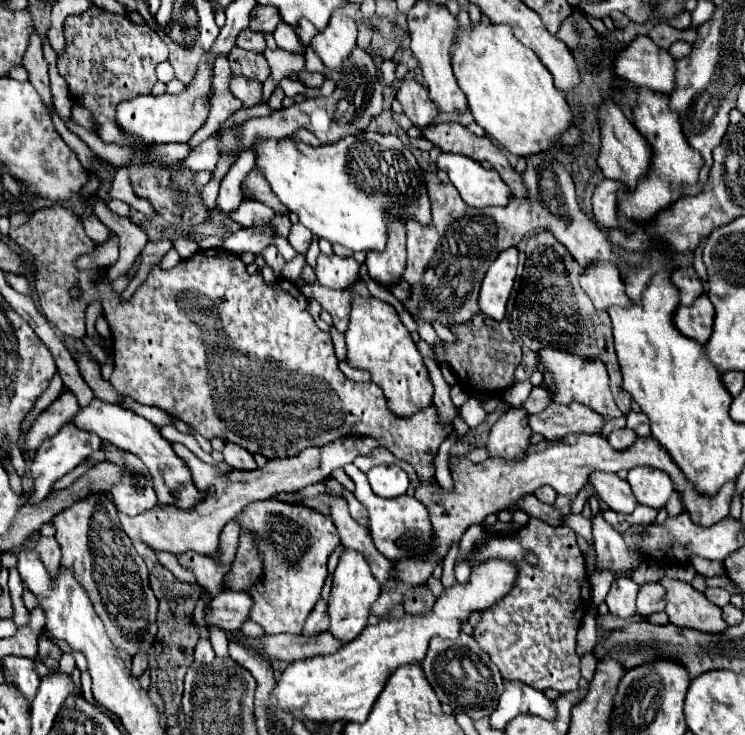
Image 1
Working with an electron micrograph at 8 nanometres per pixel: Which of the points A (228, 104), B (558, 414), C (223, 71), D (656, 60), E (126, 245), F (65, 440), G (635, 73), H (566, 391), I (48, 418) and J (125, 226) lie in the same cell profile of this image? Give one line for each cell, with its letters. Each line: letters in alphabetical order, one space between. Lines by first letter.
A C
B
D G
E J
F
H
I

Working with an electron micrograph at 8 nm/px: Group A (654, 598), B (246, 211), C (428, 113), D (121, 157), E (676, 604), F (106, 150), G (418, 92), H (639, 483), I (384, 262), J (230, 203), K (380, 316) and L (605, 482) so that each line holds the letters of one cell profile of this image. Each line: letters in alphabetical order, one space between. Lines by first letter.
A
B
C G
D F
E
H
I
J
K
L

